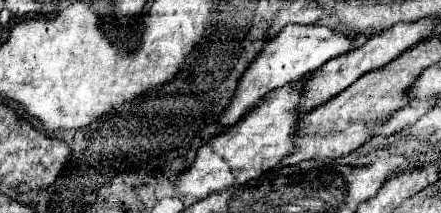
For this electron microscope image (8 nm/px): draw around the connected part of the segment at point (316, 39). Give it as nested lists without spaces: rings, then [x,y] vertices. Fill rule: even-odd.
[[[286,25],[274,39],[270,39],[266,43],[266,47],[258,55],[258,59],[242,75],[242,79],[236,87],[234,99],[230,101],[230,105],[224,109],[224,113],[220,117],[220,125],[232,127],[234,123],[238,123],[238,119],[248,109],[252,109],[252,105],[256,107],[274,87],[282,87],[286,83],[296,83],[296,81],[308,77],[310,73],[318,71],[332,57],[344,55],[350,49],[354,49],[354,39],[350,39],[342,33],[336,33],[328,27],[322,27],[322,25]]]

